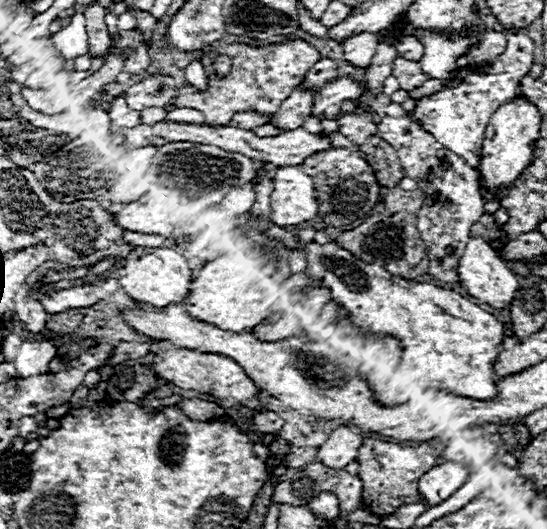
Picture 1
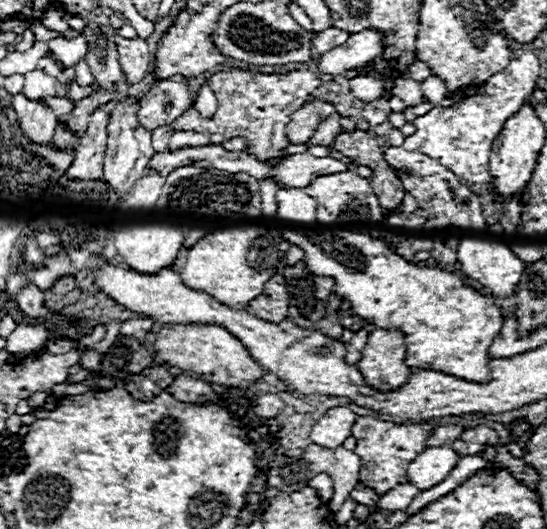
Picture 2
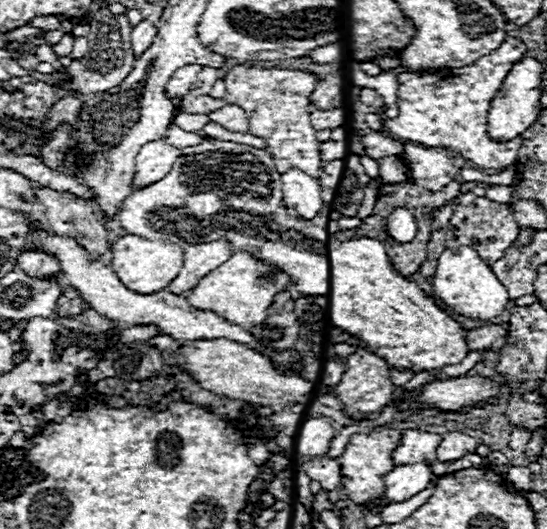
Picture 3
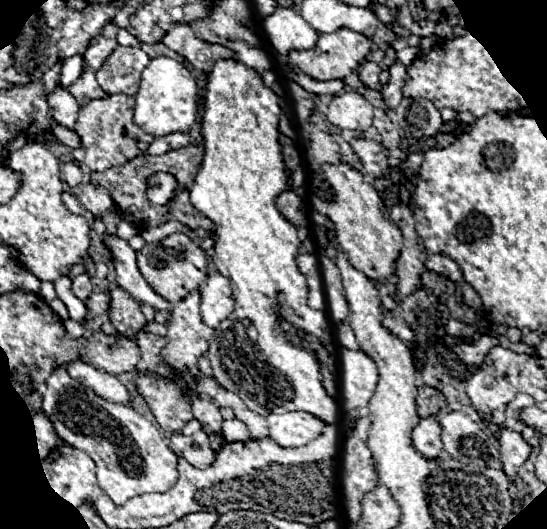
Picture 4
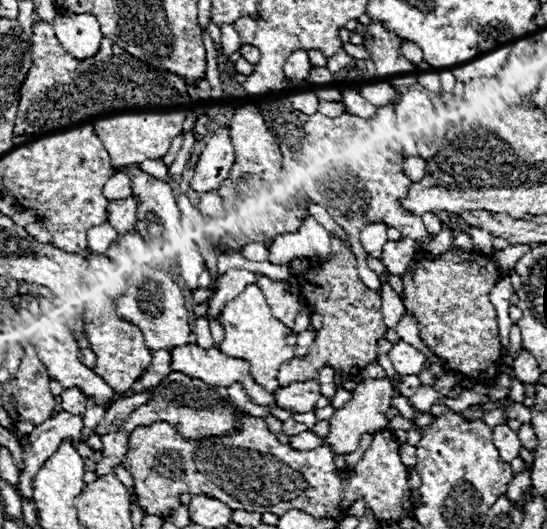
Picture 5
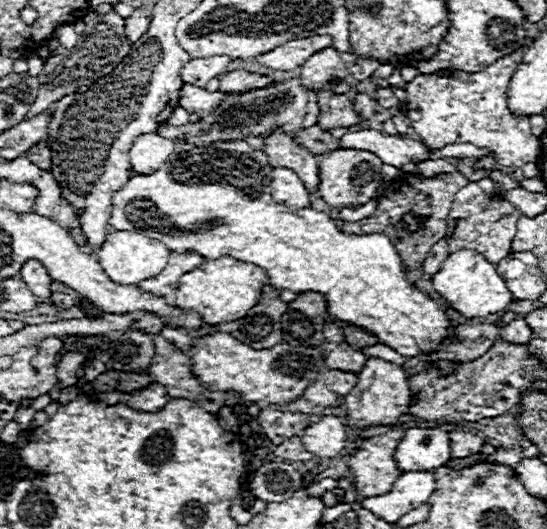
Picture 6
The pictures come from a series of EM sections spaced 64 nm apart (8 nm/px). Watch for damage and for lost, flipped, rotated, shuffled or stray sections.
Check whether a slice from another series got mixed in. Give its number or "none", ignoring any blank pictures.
5

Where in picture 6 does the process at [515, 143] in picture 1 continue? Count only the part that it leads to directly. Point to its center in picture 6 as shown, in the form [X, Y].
[533, 88]

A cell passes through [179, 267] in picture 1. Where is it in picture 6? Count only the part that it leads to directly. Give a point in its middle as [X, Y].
[128, 258]

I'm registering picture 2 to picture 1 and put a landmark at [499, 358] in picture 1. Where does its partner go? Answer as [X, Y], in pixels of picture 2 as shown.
[503, 345]

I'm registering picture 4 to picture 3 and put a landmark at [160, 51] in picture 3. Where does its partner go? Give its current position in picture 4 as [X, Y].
[202, 496]

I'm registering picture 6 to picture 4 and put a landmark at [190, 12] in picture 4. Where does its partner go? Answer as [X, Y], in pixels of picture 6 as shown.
[525, 359]

